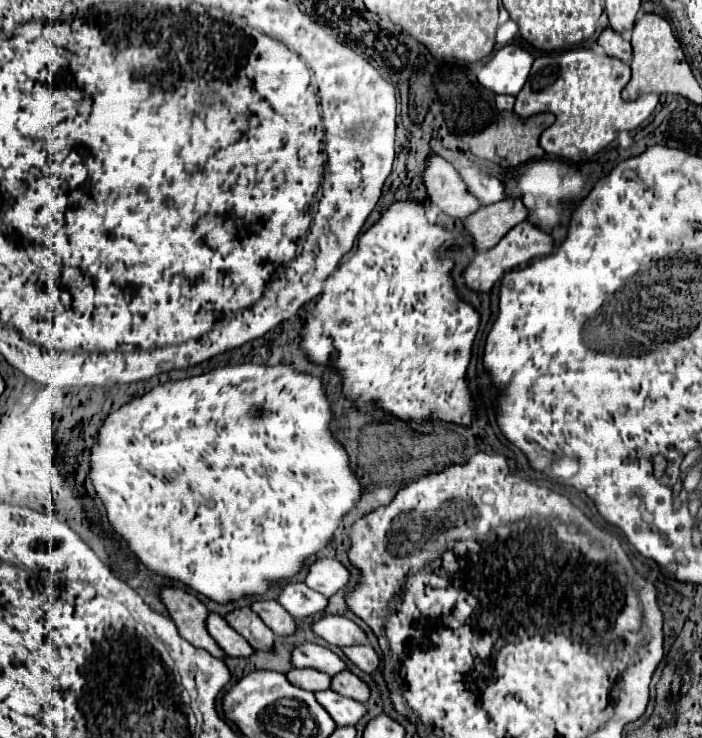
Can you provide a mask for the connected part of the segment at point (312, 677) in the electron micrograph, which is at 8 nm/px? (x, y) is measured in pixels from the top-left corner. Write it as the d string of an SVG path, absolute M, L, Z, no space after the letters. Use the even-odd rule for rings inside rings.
M291 668L291 672L285 674L287 680L299 688L305 688L309 692L319 692L319 690L327 690L331 684L331 676L313 670L313 668Z

